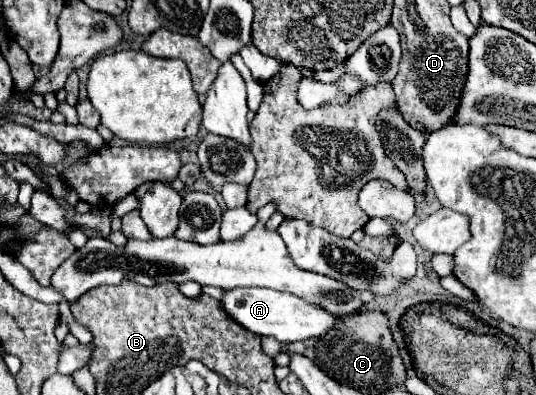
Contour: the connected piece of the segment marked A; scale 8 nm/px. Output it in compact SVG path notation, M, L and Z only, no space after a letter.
M233 288L223 294L219 304L223 306L223 312L227 312L227 316L239 322L239 326L243 326L245 330L257 336L273 336L283 344L325 334L339 322L335 314L329 314L319 306L311 306L309 302L293 294L283 294L269 288Z

